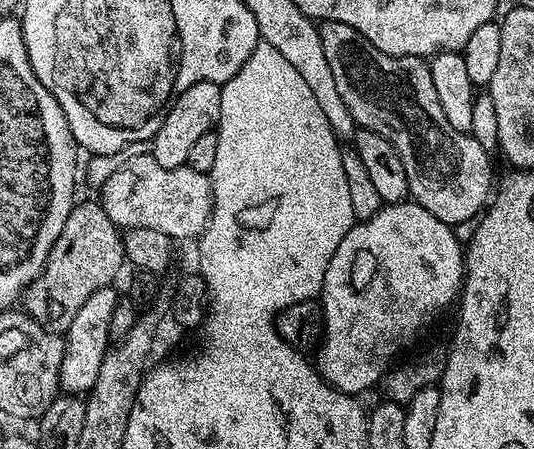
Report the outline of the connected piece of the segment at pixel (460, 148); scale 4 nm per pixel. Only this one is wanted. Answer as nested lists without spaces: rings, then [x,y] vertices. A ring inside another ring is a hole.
[[[331,19],[322,22],[319,30],[323,54],[327,57],[327,65],[331,65],[331,73],[335,73],[335,85],[339,85],[339,97],[347,101],[347,109],[351,109],[358,128],[379,133],[395,145],[403,161],[403,169],[407,169],[412,202],[423,205],[427,213],[450,225],[465,223],[468,219],[476,220],[486,210],[495,187],[493,167],[489,164],[491,155],[472,135],[459,129],[451,129],[447,116],[443,114],[443,105],[439,105],[428,62],[416,55],[383,53],[375,49],[375,45],[371,45],[371,41],[363,37],[363,33],[359,33],[352,25],[343,25],[343,21]]]

